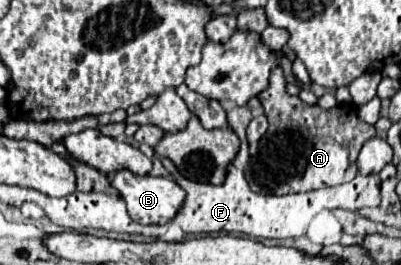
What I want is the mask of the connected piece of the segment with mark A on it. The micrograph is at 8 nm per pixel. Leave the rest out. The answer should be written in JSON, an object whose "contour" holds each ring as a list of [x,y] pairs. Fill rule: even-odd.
{"contour":[[[275,67],[269,87],[259,95],[269,119],[269,131],[263,135],[259,151],[249,165],[249,187],[257,193],[285,195],[353,180],[357,175],[358,154],[363,143],[375,137],[375,127],[363,123],[353,105],[339,105],[325,111],[319,105],[307,105],[299,97],[291,97],[285,85],[281,67]]]}

